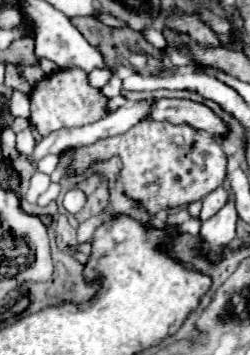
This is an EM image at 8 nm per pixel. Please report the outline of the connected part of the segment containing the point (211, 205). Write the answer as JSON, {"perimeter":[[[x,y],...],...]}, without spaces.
{"perimeter":[[[218,187],[218,189],[214,189],[210,195],[206,195],[206,197],[204,197],[204,205],[202,205],[200,219],[206,221],[206,219],[210,219],[212,215],[216,215],[216,213],[222,209],[222,205],[226,203],[226,199],[228,199],[228,191],[226,191],[224,187]]]}

